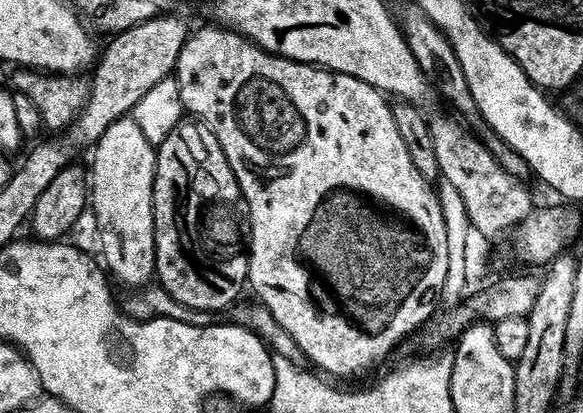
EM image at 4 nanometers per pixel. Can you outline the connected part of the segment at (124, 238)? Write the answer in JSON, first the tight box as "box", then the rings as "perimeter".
{"box":[90,117,156,289],"perimeter":[[[131,117],[114,121],[106,133],[91,148],[90,215],[96,218],[100,230],[100,247],[104,250],[102,263],[111,278],[125,283],[128,289],[143,288],[153,278],[156,270],[156,238],[154,237],[154,181],[156,180],[156,147],[146,141],[146,133],[138,129]]]}

